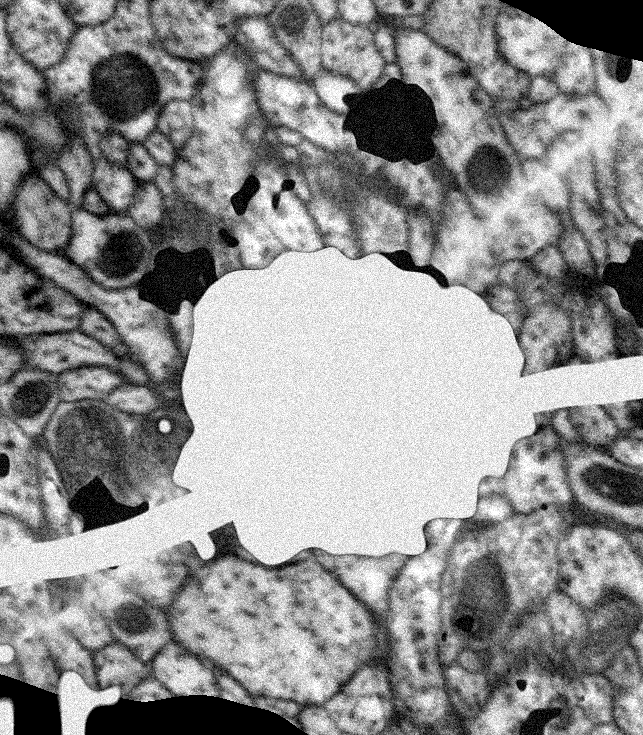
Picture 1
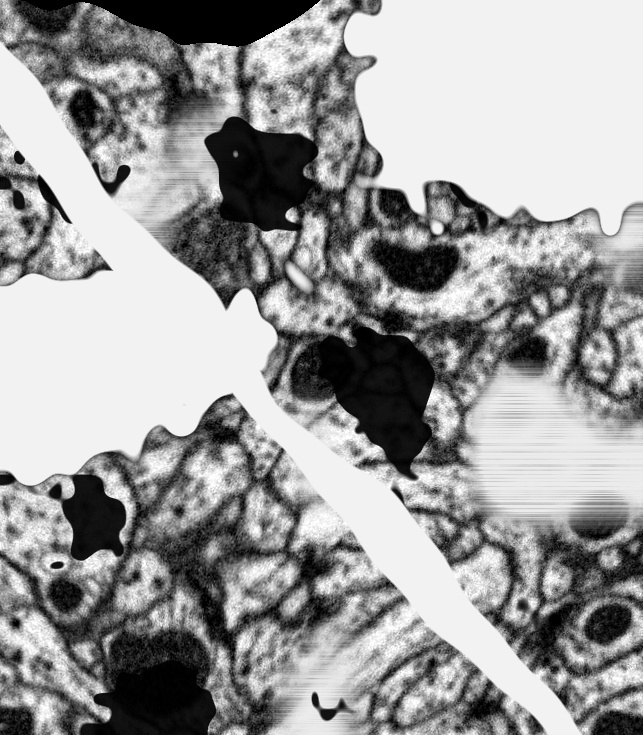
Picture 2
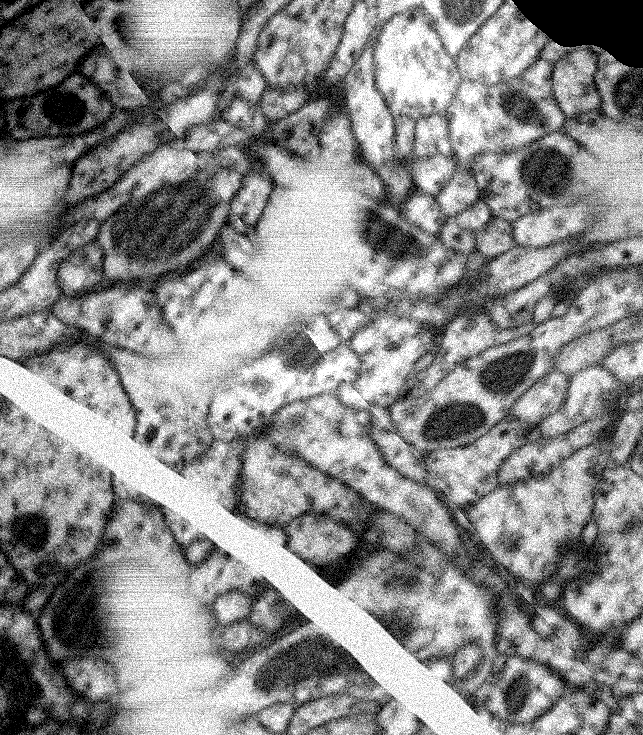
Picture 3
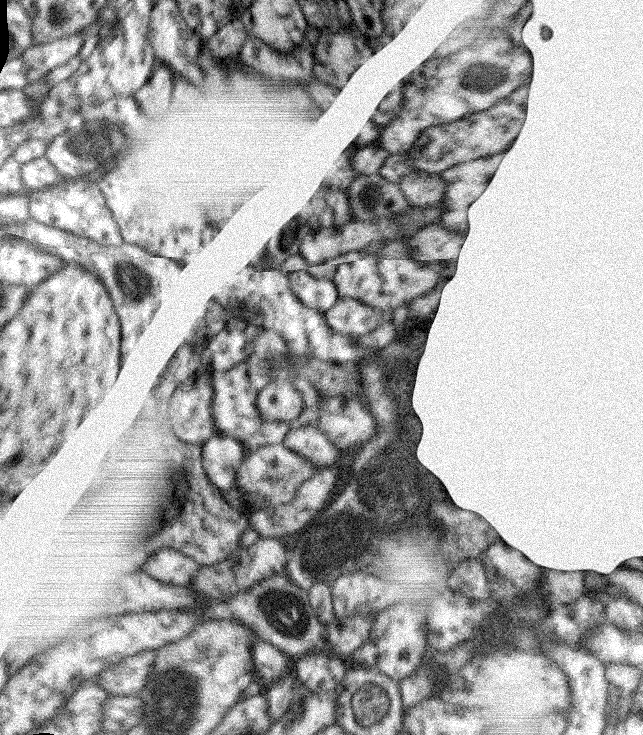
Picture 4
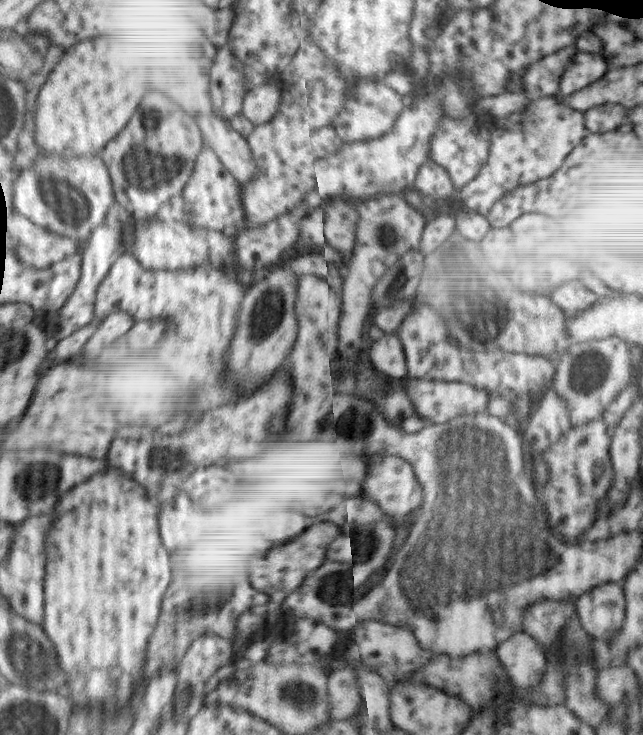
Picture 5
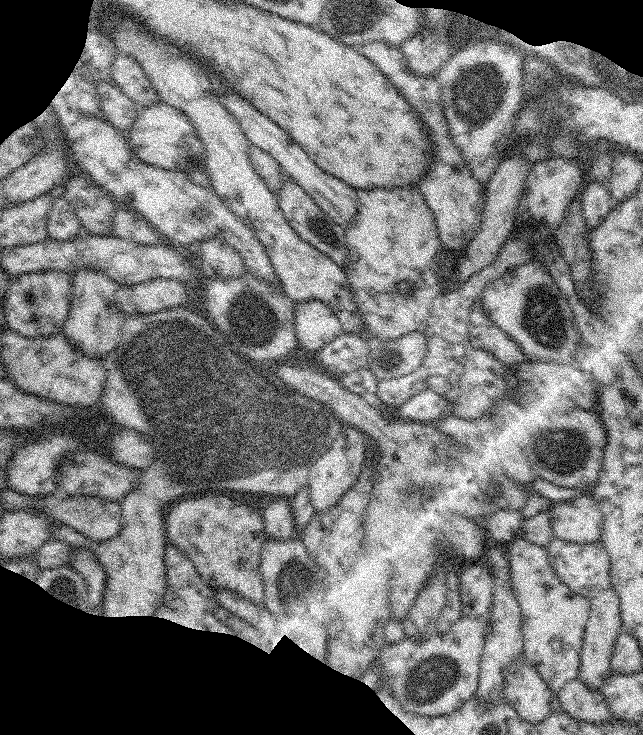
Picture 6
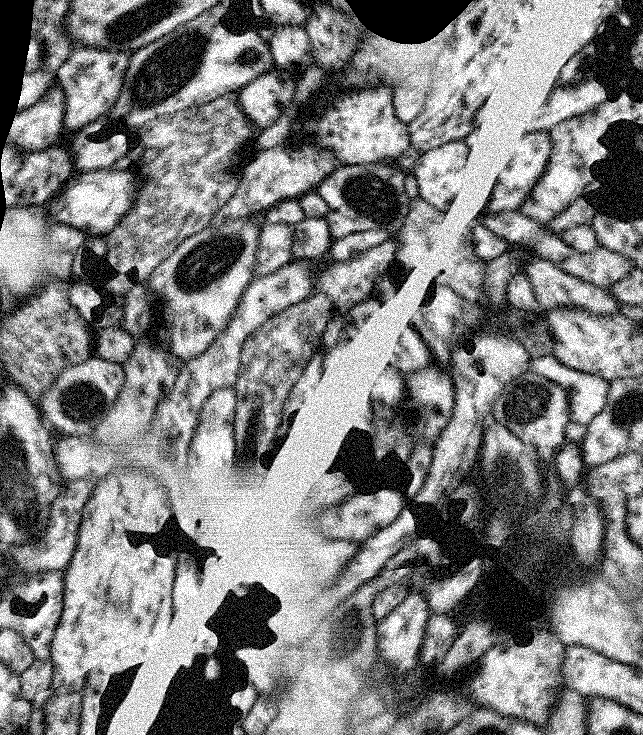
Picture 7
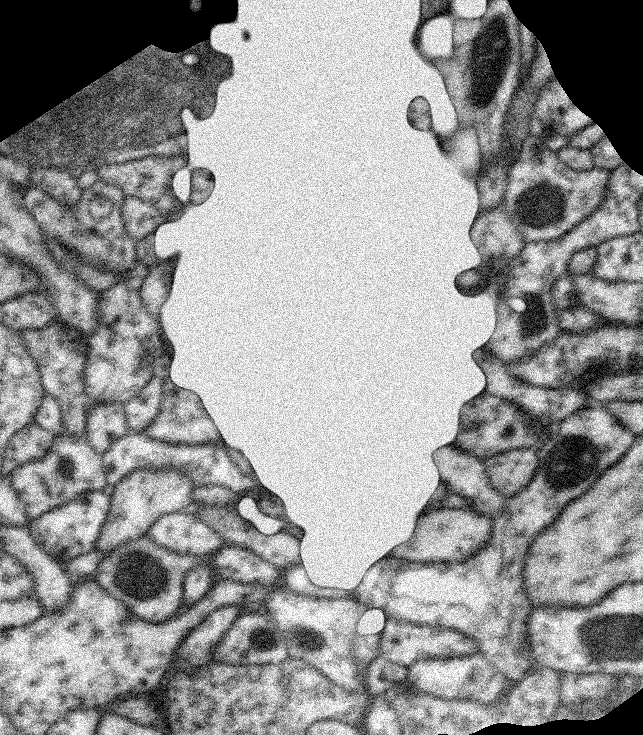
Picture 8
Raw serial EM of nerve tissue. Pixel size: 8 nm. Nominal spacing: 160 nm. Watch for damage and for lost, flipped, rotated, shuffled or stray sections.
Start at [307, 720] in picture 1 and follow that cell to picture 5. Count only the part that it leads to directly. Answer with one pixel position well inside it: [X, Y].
[67, 415]

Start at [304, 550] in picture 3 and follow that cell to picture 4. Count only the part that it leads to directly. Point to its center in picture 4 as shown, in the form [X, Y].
[309, 441]

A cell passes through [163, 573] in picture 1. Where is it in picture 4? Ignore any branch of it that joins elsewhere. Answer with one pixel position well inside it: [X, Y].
[41, 172]

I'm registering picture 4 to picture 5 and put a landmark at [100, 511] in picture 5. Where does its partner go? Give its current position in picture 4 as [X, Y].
[66, 334]

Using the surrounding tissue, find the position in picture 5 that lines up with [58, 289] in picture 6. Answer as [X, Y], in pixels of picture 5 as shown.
[409, 711]

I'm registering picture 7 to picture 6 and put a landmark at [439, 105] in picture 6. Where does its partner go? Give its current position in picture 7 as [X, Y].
[92, 434]

